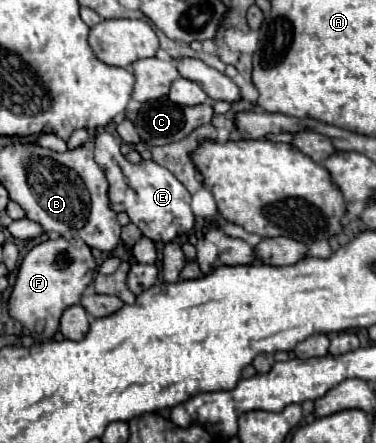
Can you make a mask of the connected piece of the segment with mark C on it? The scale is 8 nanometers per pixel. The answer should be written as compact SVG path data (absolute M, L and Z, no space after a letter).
M156 99L142 105L142 111L136 119L136 129L140 139L150 145L168 145L182 141L200 125L208 125L212 119L212 107L208 103L182 107L170 99Z

